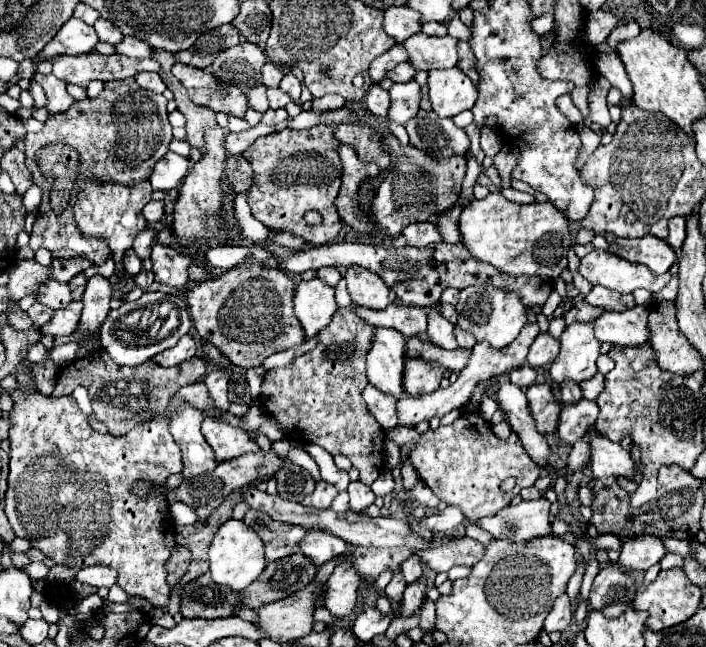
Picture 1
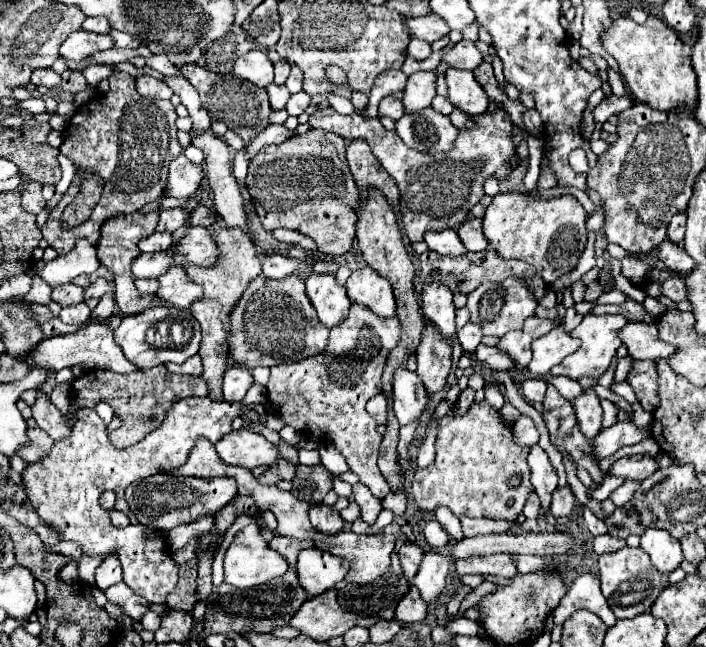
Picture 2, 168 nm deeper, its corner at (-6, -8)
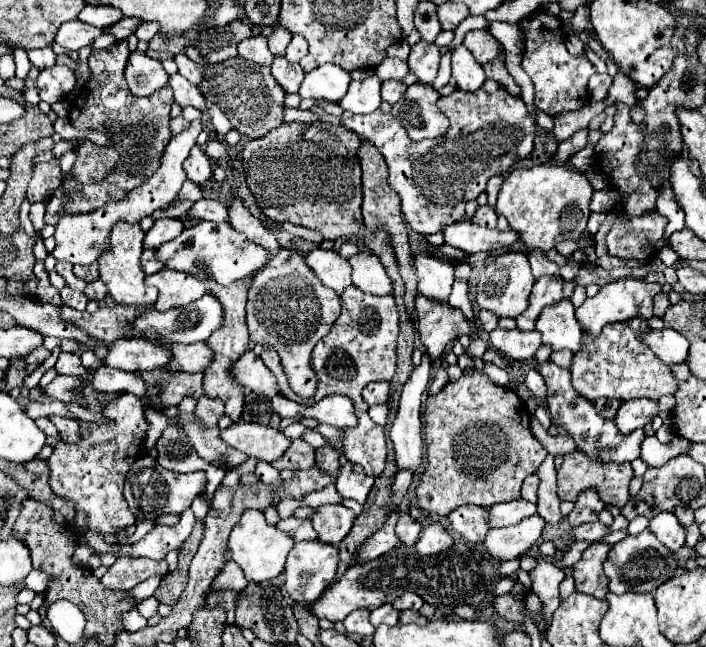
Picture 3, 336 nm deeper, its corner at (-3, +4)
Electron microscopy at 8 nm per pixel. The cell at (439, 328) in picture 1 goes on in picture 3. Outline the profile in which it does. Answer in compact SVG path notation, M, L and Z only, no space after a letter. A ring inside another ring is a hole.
M417 254L413 258L417 266L417 278L419 278L419 292L437 302L447 302L453 286L453 266L447 260L437 260L429 254Z

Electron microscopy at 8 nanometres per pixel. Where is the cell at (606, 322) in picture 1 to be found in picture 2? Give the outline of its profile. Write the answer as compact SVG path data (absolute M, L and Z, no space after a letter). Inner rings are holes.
M628 322L620 330L622 344L628 348L628 354L636 360L666 360L676 354L676 348L660 340L658 328L654 324Z

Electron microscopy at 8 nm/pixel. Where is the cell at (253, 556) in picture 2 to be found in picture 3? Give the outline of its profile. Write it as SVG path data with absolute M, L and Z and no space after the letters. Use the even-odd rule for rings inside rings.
M247 510L241 516L241 520L237 522L237 526L231 530L229 554L231 554L231 560L237 566L241 566L241 570L245 572L245 578L249 582L265 582L265 580L273 580L281 574L281 570L285 566L285 558L287 558L289 550L293 548L293 544L295 542L285 532L267 524L261 510Z

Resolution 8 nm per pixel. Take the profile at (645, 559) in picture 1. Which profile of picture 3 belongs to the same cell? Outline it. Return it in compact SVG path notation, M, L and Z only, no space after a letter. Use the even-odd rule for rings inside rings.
M659 512L655 518L649 520L649 530L665 544L671 552L677 552L685 544L685 528L679 524L675 514Z

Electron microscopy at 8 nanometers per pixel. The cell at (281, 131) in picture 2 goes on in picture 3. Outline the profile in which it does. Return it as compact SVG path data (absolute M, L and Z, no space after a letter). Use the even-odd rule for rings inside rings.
M285 108L283 112L283 122L291 124L291 122L315 122L317 116L309 110L299 110L299 108Z

